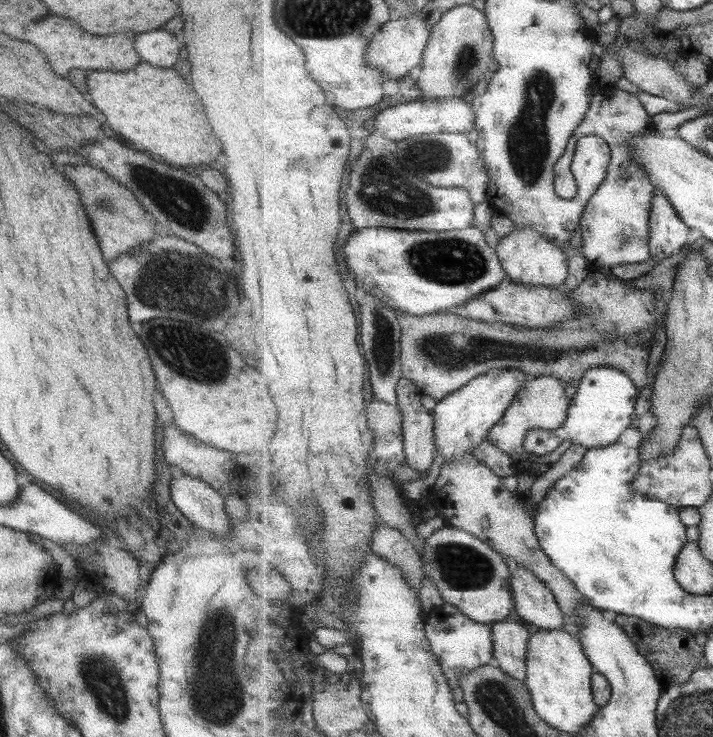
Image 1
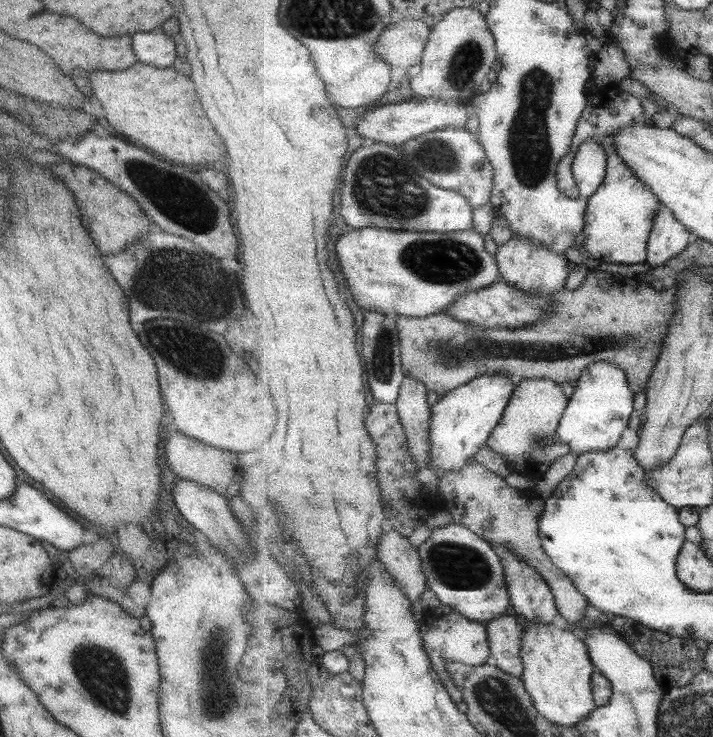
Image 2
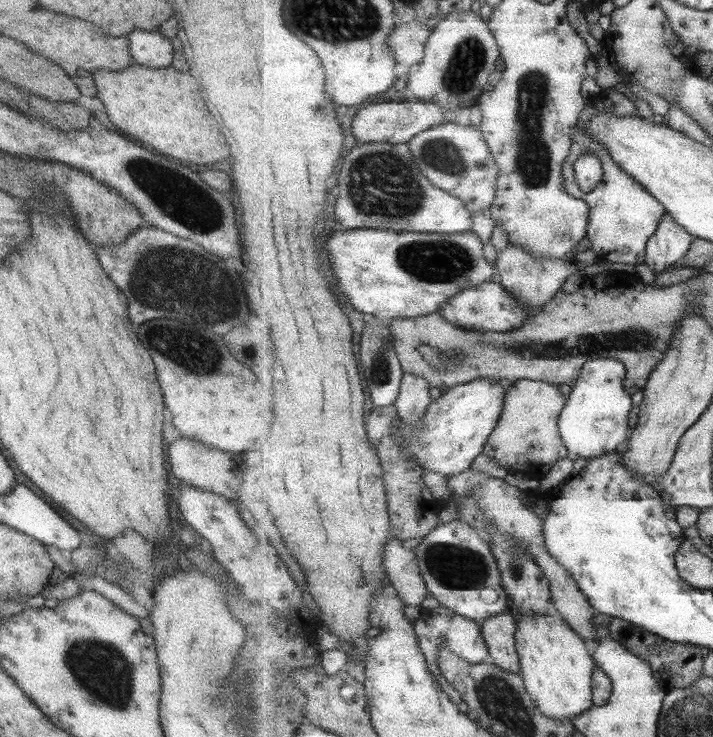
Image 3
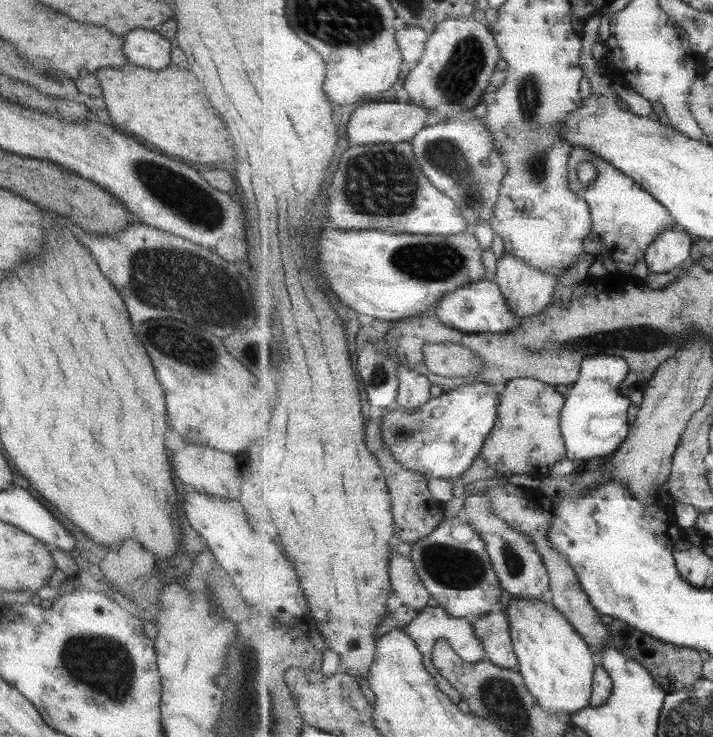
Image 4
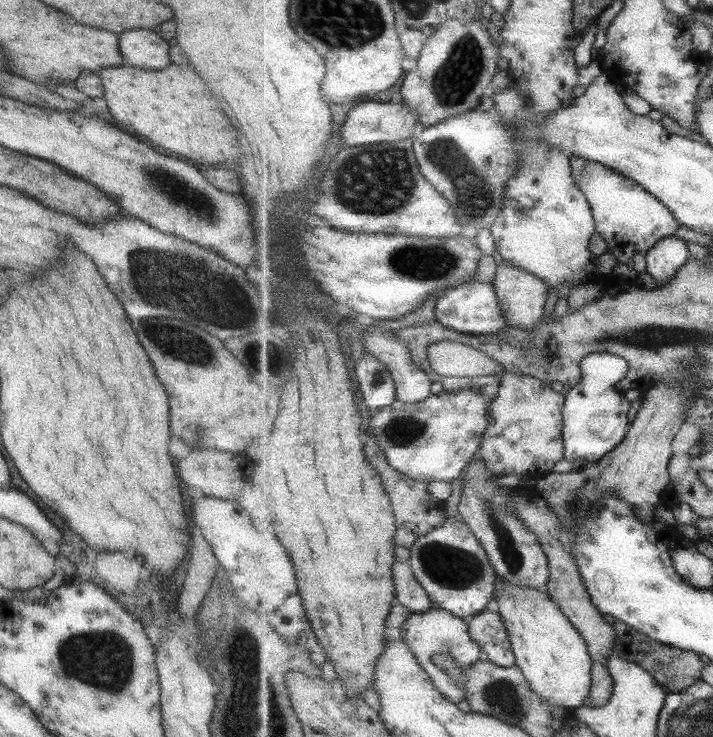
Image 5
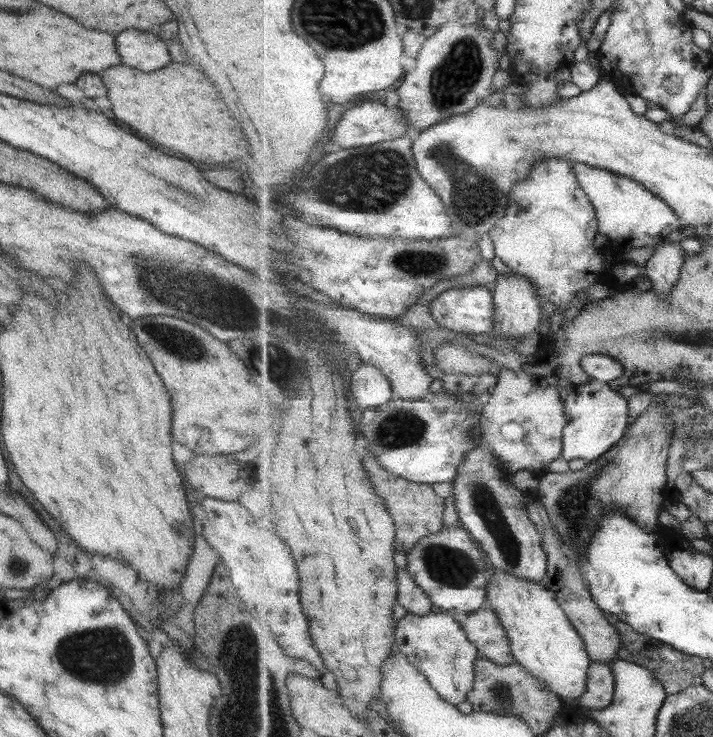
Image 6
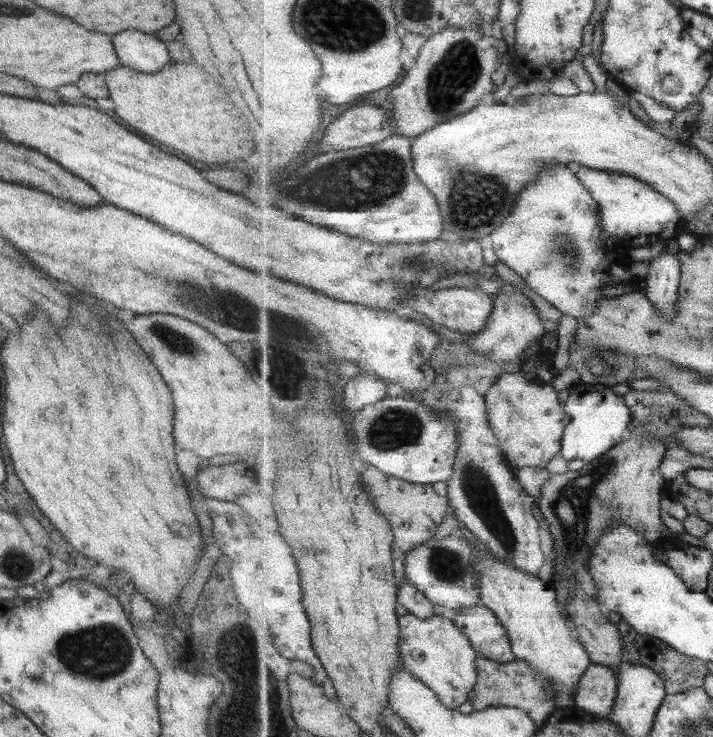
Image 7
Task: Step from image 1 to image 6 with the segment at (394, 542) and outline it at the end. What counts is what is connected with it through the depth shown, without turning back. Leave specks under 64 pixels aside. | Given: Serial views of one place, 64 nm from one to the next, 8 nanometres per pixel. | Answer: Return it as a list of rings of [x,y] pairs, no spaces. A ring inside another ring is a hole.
[[[399,567],[398,572],[398,603],[404,607],[408,613],[419,616],[427,616],[431,614],[431,606],[433,606],[430,597],[417,584],[417,581],[409,573],[408,567]]]

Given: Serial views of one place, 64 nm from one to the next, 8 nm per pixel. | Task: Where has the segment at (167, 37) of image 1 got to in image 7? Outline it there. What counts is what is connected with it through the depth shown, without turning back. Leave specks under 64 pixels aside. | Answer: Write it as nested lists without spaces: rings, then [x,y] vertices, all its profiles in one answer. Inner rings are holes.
[[[125,30],[115,34],[113,46],[120,65],[139,72],[157,72],[171,62],[163,42],[137,30]]]

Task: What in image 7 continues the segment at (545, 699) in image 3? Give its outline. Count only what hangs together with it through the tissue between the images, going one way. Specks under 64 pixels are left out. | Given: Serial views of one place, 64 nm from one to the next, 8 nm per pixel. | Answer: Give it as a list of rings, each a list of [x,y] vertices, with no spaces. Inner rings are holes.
[[[472,535],[468,538],[477,557],[475,569],[479,573],[477,587],[481,591],[482,603],[495,612],[507,629],[516,658],[555,680],[561,692],[575,696],[592,660],[575,634],[571,620],[563,615],[557,592],[539,576],[521,572],[519,568],[495,558],[491,550]]]

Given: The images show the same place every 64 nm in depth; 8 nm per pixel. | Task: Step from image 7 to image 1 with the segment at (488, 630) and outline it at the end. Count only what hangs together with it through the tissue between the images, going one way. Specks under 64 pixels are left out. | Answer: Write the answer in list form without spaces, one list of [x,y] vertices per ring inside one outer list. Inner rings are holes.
[[[508,619],[491,624],[495,664],[517,680],[527,678],[527,648],[531,628],[524,622]]]

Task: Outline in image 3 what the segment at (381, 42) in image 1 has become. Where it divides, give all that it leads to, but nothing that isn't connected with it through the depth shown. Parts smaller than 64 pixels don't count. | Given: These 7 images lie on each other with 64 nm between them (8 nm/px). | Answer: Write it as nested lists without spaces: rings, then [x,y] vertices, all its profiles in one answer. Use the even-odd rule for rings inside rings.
[[[410,20],[409,22],[397,23],[389,35],[388,46],[399,64],[414,69],[425,58],[427,43],[433,30],[419,21]]]

